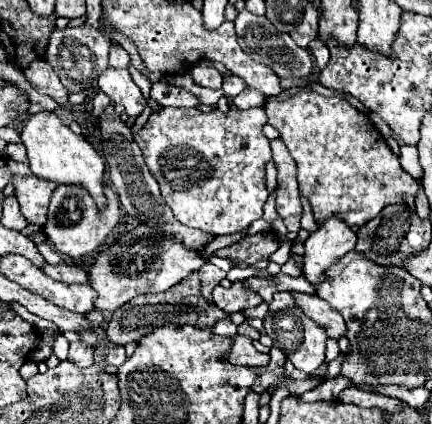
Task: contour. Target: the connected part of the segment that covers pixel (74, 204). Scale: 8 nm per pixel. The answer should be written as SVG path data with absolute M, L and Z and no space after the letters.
M105 183L105 197L107 197L107 207L105 211L101 211L97 209L93 197L85 193L85 189L77 185L57 185L49 203L47 225L43 229L57 251L69 257L81 257L81 255L95 253L97 247L105 243L105 237L117 227L119 221L119 197L107 183Z

